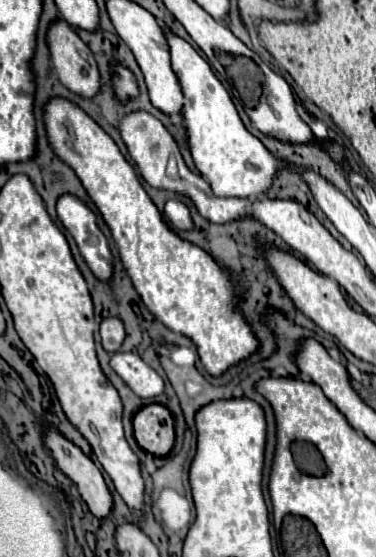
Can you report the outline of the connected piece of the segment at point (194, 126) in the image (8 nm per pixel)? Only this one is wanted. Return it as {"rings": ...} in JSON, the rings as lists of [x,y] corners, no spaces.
{"rings":[[[167,34],[167,40],[171,48],[173,72],[177,74],[185,96],[183,120],[197,170],[211,184],[215,196],[221,198],[263,196],[271,188],[277,170],[285,168],[287,162],[273,156],[261,144],[261,140],[257,140],[253,134],[247,132],[229,92],[217,80],[207,60],[201,58],[183,38]]]}

